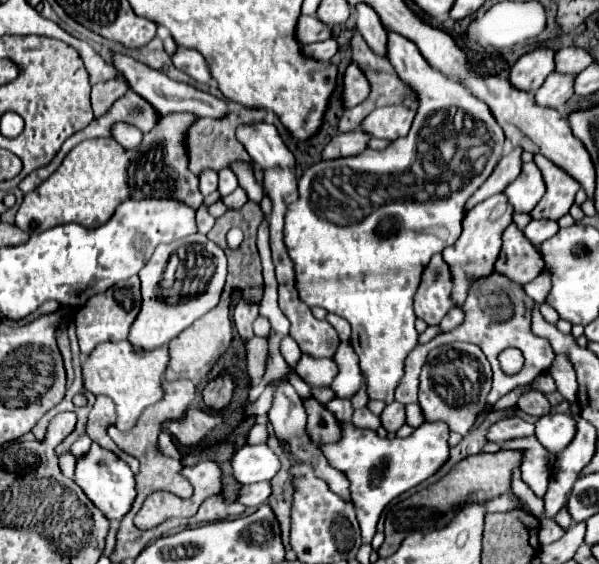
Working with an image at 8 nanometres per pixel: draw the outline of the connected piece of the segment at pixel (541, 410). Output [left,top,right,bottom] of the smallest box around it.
[518,390,550,416]

